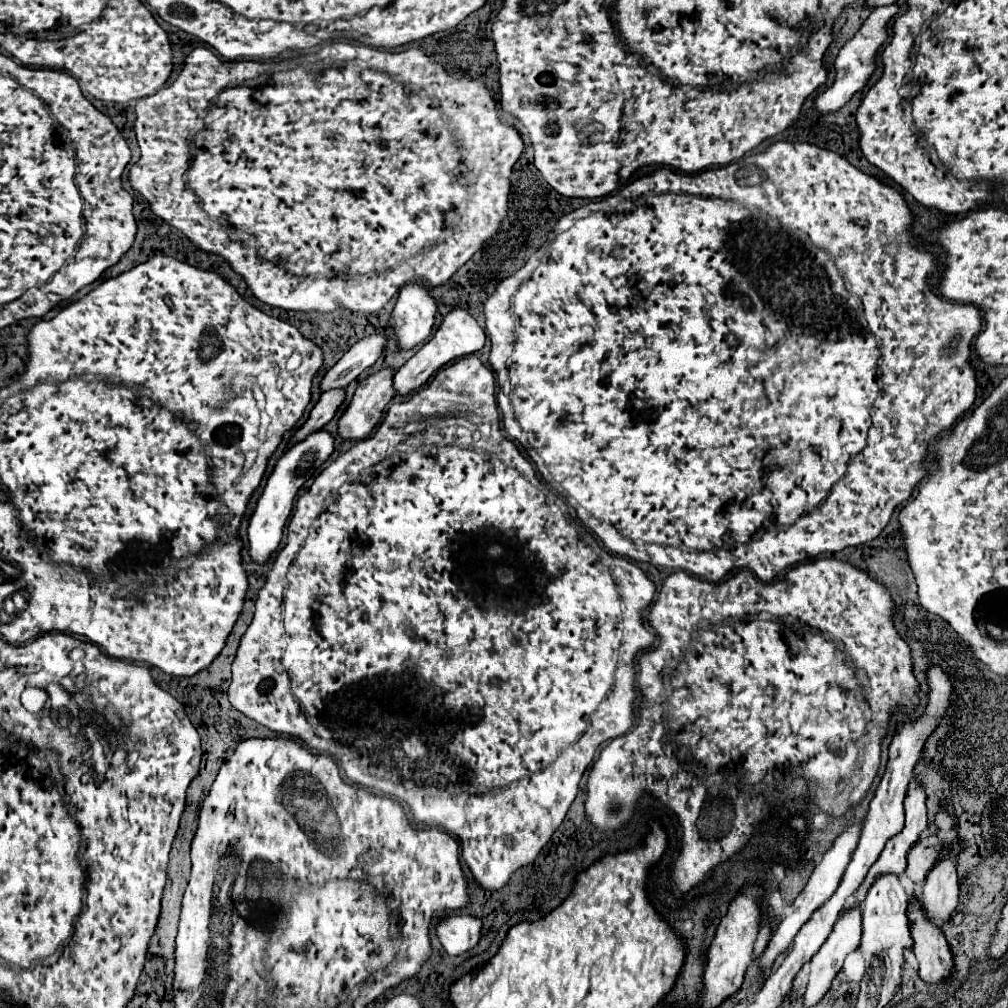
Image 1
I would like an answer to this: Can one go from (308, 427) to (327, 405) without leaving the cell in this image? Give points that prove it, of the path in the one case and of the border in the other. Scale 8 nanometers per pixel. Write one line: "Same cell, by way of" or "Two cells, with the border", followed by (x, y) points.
Same cell, by way of (324, 420)

